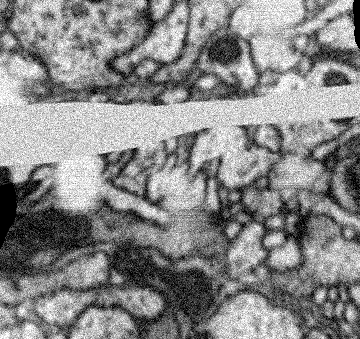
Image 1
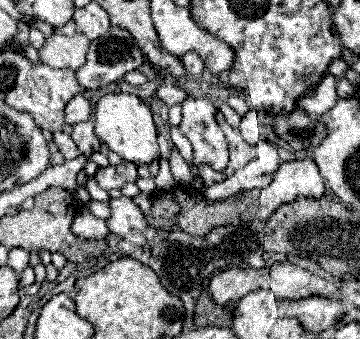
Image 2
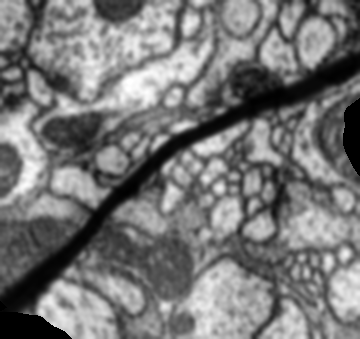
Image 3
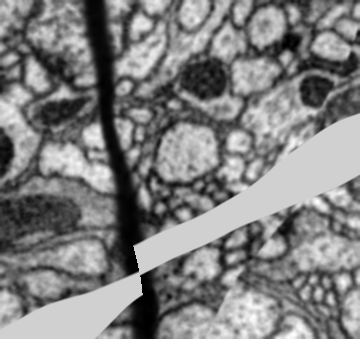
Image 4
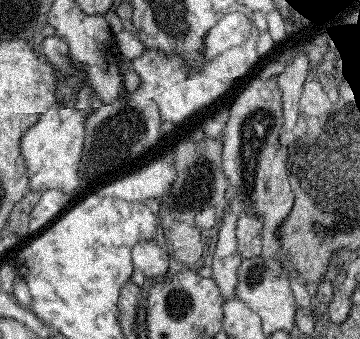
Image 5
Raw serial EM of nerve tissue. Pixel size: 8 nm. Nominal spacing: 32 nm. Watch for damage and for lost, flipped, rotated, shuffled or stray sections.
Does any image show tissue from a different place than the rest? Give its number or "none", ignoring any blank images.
5

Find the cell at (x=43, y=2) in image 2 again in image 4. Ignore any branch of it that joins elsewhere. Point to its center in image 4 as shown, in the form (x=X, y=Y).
(x=267, y=27)

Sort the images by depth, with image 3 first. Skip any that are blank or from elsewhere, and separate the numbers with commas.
3, 4, 2, 1

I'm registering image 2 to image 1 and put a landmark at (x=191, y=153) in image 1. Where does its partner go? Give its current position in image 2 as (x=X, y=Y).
(x=153, y=124)

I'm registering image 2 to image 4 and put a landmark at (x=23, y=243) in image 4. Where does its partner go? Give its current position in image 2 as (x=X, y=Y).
(x=337, y=270)

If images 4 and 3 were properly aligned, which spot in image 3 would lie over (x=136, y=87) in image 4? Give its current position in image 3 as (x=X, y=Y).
(x=186, y=94)

